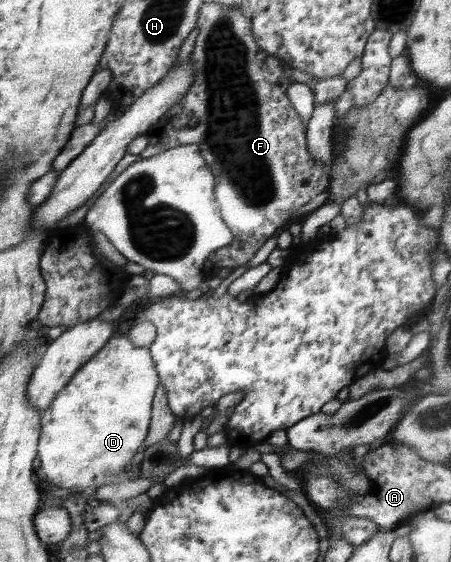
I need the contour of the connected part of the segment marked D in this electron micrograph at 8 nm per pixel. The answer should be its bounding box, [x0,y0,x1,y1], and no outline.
[38,335,159,496]

